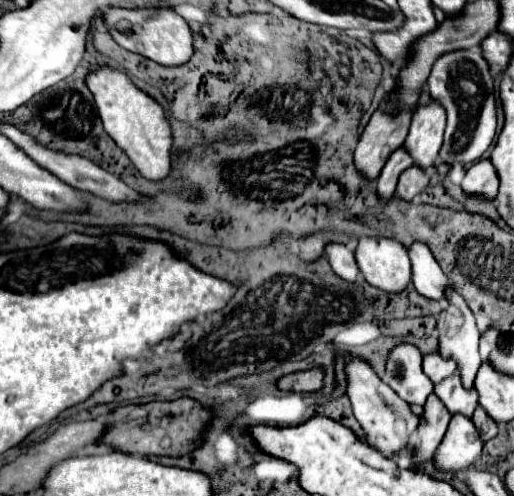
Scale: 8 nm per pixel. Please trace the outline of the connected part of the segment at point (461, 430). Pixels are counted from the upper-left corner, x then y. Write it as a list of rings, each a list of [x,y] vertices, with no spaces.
[[[452,416],[450,426],[432,458],[434,468],[442,472],[458,472],[474,466],[480,458],[482,442],[472,420],[466,416]]]

